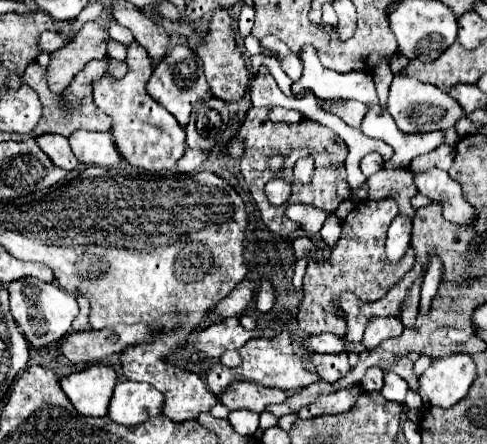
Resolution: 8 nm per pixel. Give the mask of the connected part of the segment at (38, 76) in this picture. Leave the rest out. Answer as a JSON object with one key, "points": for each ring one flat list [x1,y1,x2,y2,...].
{"points":[[105,57,105,59,93,59,89,61,87,67,83,67,77,77,69,83,69,87,63,91,63,95,55,95,49,85,47,85,47,69,41,67,37,61,29,63,27,69,25,69,25,83,37,91,39,99,41,99,41,105,43,105,43,117,41,121,37,123,37,127,29,133,29,137,41,137,41,135,47,135,47,133,59,133,59,135,65,135,65,137,71,137,75,131,79,129,85,129,85,131,109,131,111,129,111,117,107,113,103,113,95,101,93,101,93,95,91,95,91,85,95,79,101,79,105,75,111,75,115,79,123,77,127,73,127,65,123,65,123,61,117,61,113,57]]}

